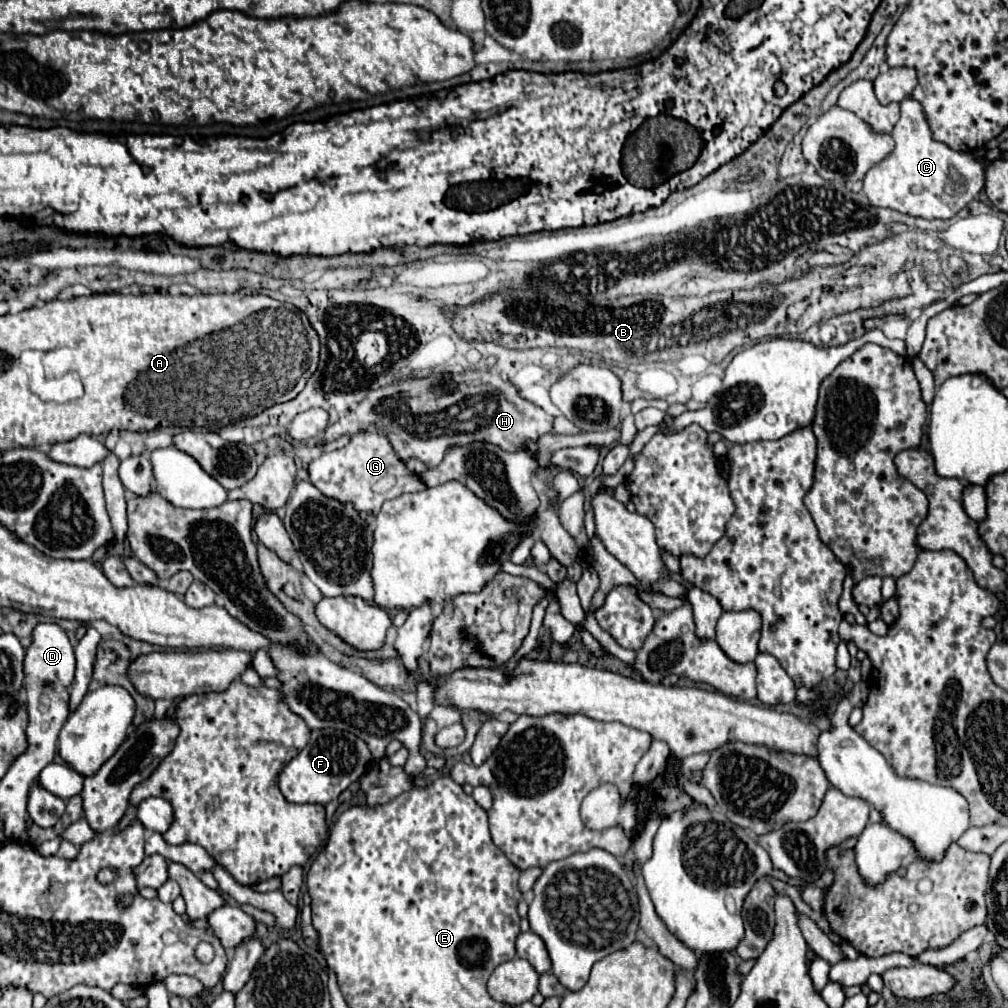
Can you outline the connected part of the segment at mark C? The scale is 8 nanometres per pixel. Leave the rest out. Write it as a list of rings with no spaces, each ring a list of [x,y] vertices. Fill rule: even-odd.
[[[901,101],[901,119],[891,137],[895,139],[893,153],[869,169],[863,179],[863,193],[875,207],[889,207],[923,219],[951,219],[983,189],[985,167],[975,161],[973,153],[953,151],[935,141],[917,101]]]

